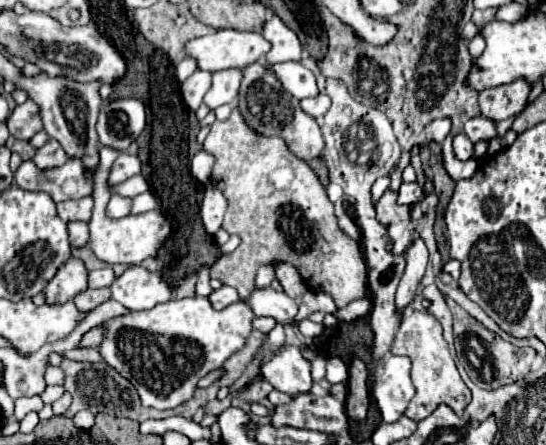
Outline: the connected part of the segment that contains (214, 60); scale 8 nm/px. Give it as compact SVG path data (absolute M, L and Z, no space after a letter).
M216 30L214 34L196 38L186 44L188 56L198 60L198 68L218 72L226 68L244 68L260 62L270 50L270 42L258 32Z

